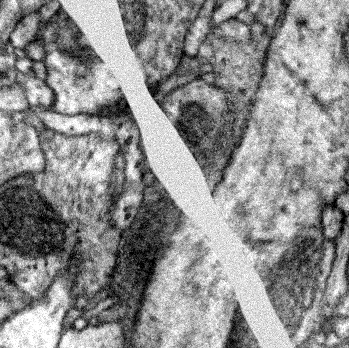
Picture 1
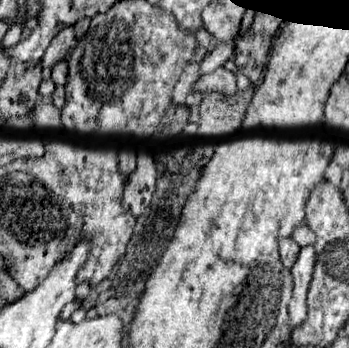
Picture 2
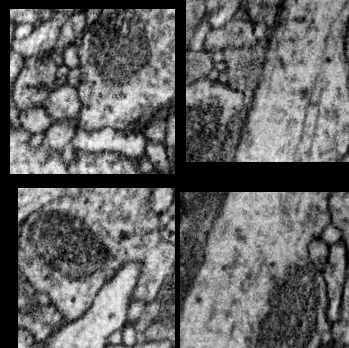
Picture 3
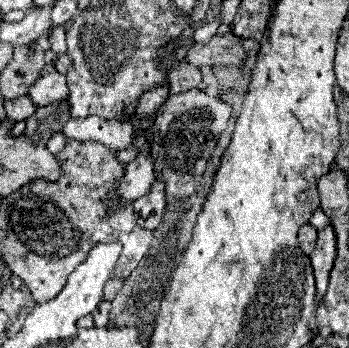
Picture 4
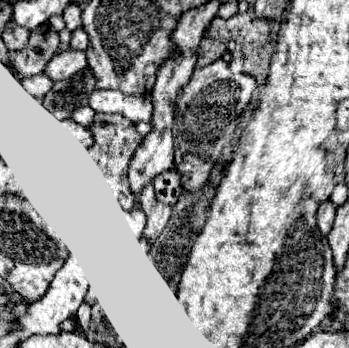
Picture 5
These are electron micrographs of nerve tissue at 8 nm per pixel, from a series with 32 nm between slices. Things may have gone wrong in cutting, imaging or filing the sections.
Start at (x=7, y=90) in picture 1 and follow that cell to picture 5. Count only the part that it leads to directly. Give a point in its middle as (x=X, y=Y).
(x=38, y=86)

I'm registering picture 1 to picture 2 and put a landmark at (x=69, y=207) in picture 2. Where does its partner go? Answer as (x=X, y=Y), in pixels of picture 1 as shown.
(x=65, y=222)

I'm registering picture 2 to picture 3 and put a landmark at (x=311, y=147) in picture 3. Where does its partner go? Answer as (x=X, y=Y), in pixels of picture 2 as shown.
(x=284, y=166)

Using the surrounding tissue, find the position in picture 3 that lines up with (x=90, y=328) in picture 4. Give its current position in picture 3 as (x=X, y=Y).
(x=118, y=345)

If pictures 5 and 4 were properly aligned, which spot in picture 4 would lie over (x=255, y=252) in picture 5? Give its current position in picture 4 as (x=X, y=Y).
(x=241, y=271)

